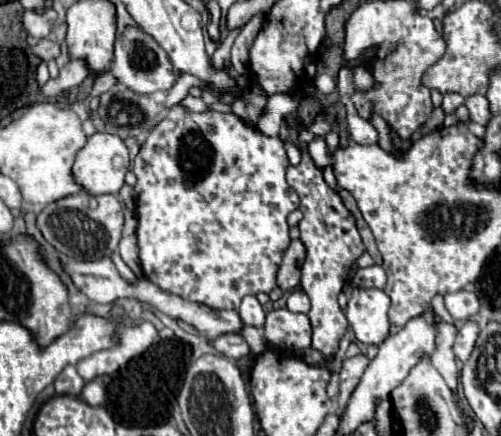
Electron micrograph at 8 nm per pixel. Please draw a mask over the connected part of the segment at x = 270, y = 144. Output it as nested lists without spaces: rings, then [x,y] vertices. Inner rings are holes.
[[[172,106],[168,110],[168,116],[148,134],[146,142],[142,144],[136,160],[134,160],[134,168],[132,172],[136,174],[138,182],[134,186],[136,194],[138,194],[138,206],[136,206],[136,218],[138,218],[138,228],[136,228],[136,236],[138,236],[138,248],[140,248],[140,262],[142,262],[142,270],[144,276],[154,282],[156,286],[160,286],[162,290],[176,294],[188,302],[198,302],[198,304],[206,304],[210,308],[222,310],[222,308],[238,308],[240,300],[248,294],[258,294],[258,292],[270,292],[272,288],[276,288],[276,272],[280,268],[284,250],[290,244],[288,238],[288,224],[286,224],[286,216],[296,210],[300,206],[298,194],[290,188],[290,184],[286,182],[286,168],[290,166],[284,144],[278,136],[266,136],[262,134],[256,126],[244,122],[242,118],[238,118],[234,112],[214,112],[214,110],[206,110],[206,112],[190,112],[182,106]]]

